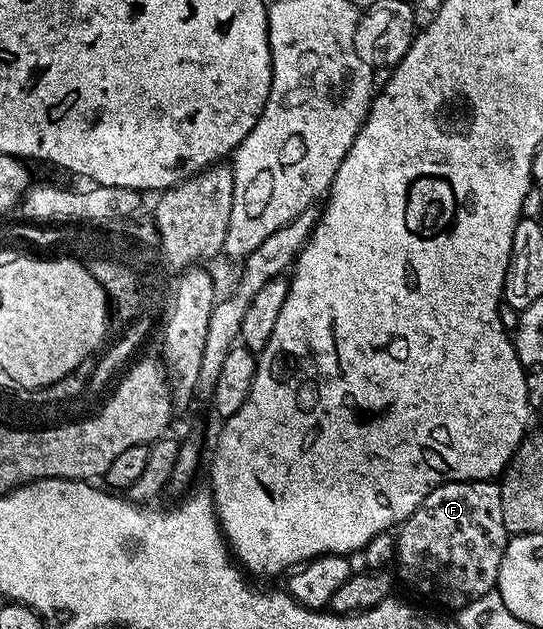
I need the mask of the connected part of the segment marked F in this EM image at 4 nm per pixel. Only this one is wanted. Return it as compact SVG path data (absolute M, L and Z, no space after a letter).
M497 480L489 481L445 481L436 487L420 503L420 507L407 521L403 521L396 533L398 555L396 573L410 589L422 597L457 611L476 603L480 595L495 592L500 563L504 559L508 534L504 527L504 503L502 487Z

